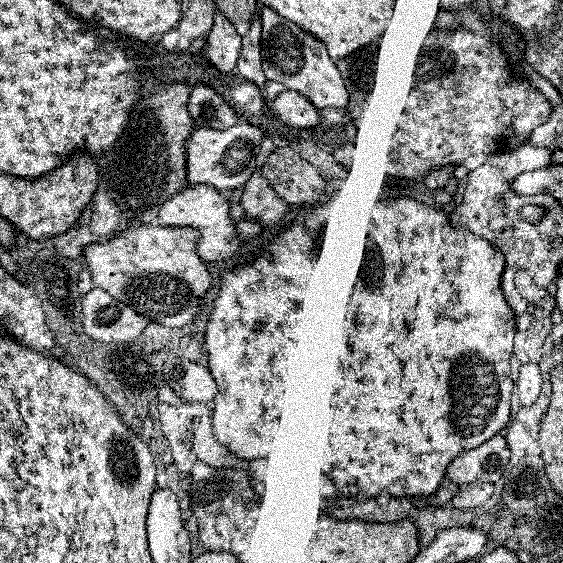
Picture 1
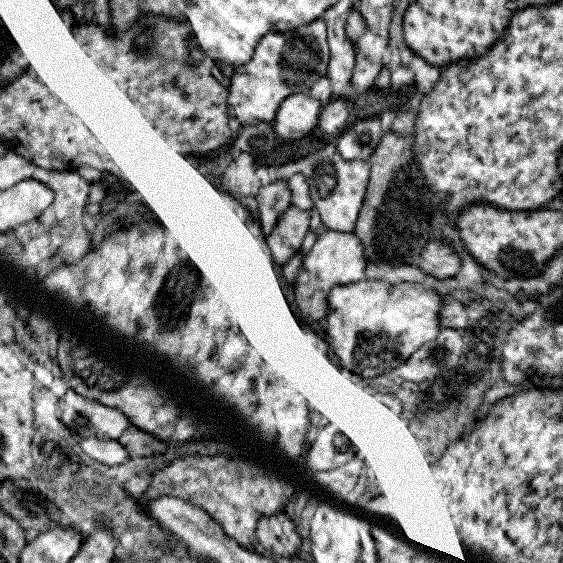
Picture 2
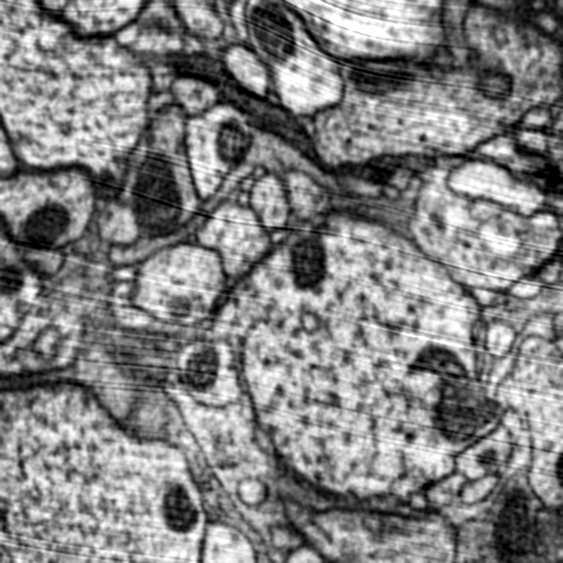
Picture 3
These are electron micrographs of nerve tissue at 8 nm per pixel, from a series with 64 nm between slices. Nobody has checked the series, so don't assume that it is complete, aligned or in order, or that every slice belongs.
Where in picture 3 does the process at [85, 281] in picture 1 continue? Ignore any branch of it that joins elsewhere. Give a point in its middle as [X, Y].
[128, 273]

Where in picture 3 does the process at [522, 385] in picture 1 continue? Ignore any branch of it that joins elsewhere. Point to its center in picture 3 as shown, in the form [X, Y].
[501, 335]

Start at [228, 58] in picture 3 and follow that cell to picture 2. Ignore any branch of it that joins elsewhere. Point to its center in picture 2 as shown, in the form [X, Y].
[296, 117]

